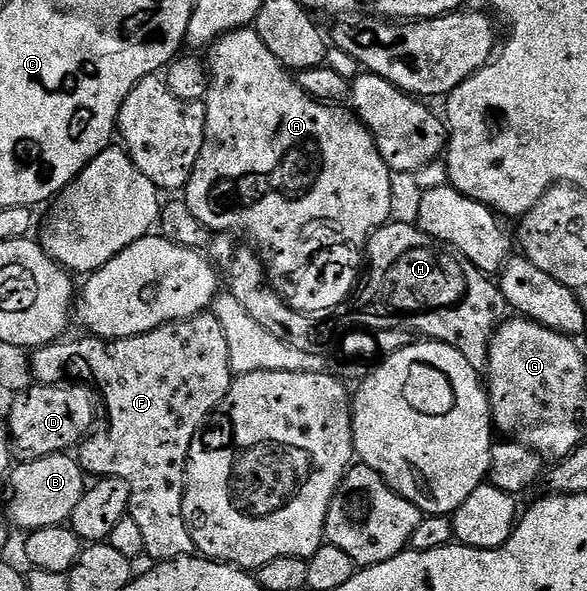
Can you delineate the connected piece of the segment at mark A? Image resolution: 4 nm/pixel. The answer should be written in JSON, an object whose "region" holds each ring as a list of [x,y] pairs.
{"region":[[[253,27],[237,28],[235,32],[226,32],[219,40],[210,45],[208,67],[210,69],[210,85],[204,101],[206,106],[204,146],[200,150],[200,158],[192,170],[192,178],[186,183],[184,189],[184,199],[186,205],[190,207],[190,215],[203,229],[211,228],[209,230],[211,233],[251,236],[251,238],[246,238],[253,241],[260,249],[262,263],[266,266],[266,279],[278,293],[283,304],[287,304],[292,310],[307,314],[330,314],[330,311],[333,313],[335,310],[341,309],[351,299],[352,293],[359,283],[371,234],[385,224],[391,223],[392,220],[392,216],[390,216],[390,211],[394,208],[394,184],[390,181],[392,173],[384,162],[384,158],[380,158],[380,150],[376,146],[372,134],[362,125],[362,121],[347,111],[345,107],[321,104],[318,100],[313,100],[298,85],[297,79],[282,67],[276,54],[272,54],[272,50],[268,50],[268,46],[264,46],[264,42]]]}

